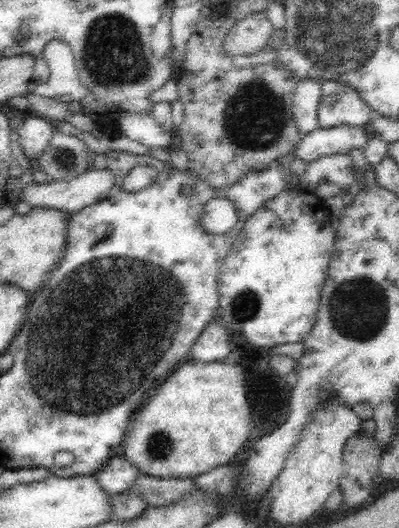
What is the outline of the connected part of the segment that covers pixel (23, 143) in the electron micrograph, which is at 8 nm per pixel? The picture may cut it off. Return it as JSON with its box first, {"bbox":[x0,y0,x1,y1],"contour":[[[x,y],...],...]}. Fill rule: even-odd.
{"bbox":[18,117,55,160],"contour":[[[28,117],[18,130],[18,143],[25,156],[34,160],[48,149],[55,133],[51,120],[45,117]]]}

